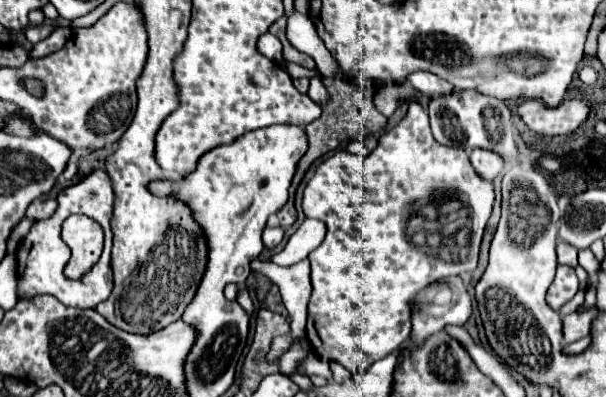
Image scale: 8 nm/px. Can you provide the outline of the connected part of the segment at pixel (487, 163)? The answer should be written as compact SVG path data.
M474 149L470 153L470 159L472 159L476 171L480 171L480 175L486 177L486 179L490 179L490 181L504 167L504 157L498 155L498 153L494 153L494 151L488 151L488 149Z

